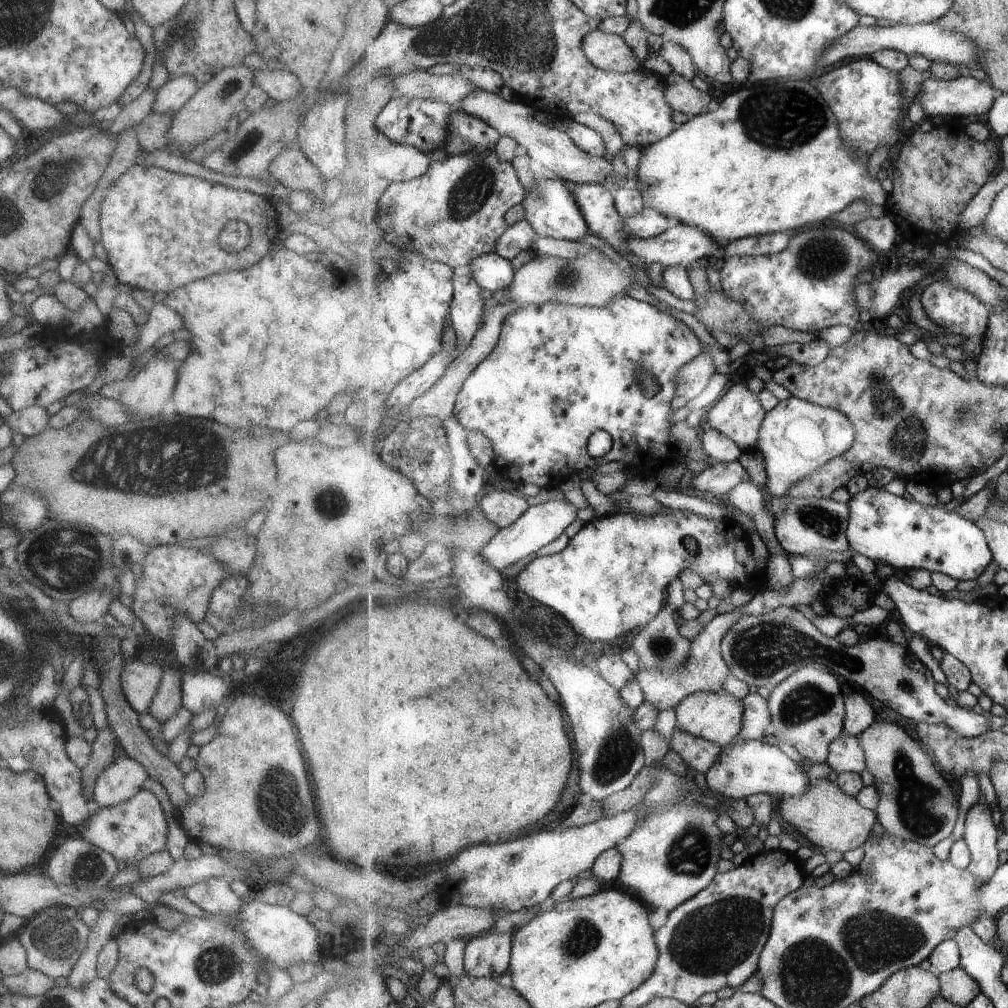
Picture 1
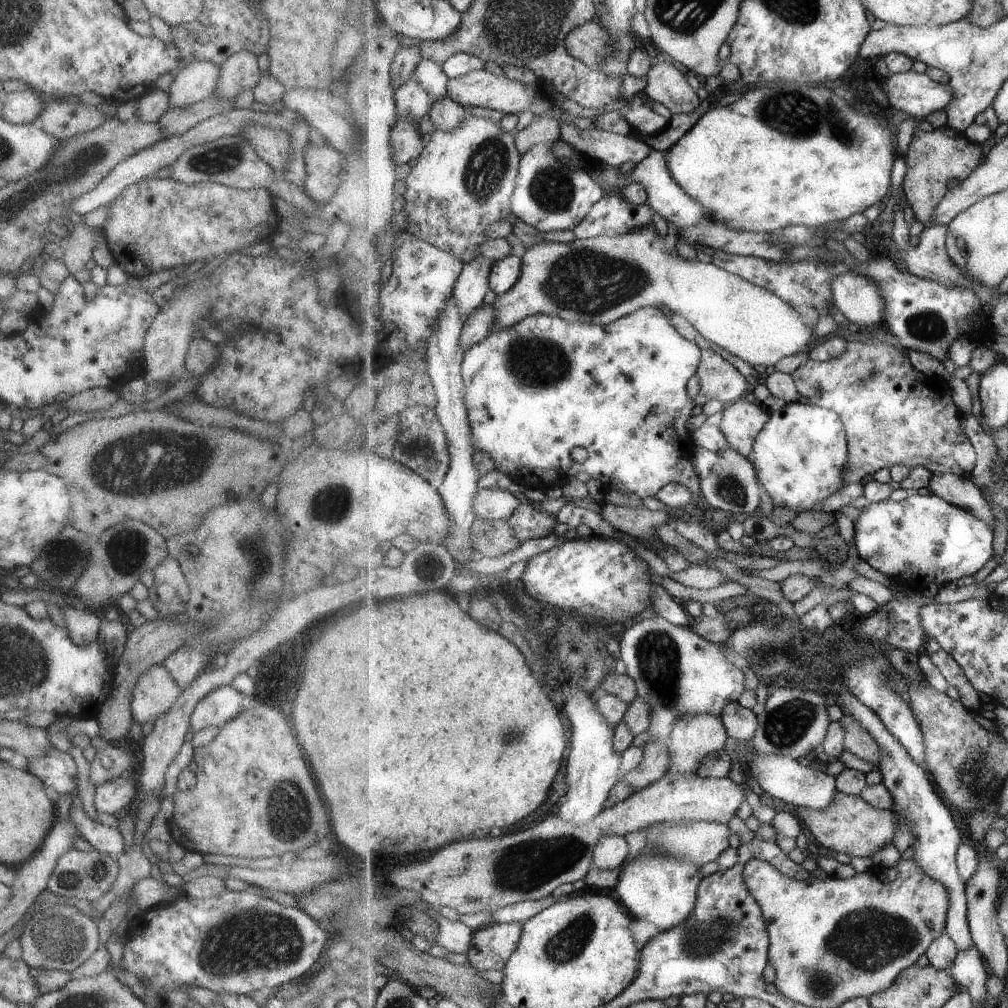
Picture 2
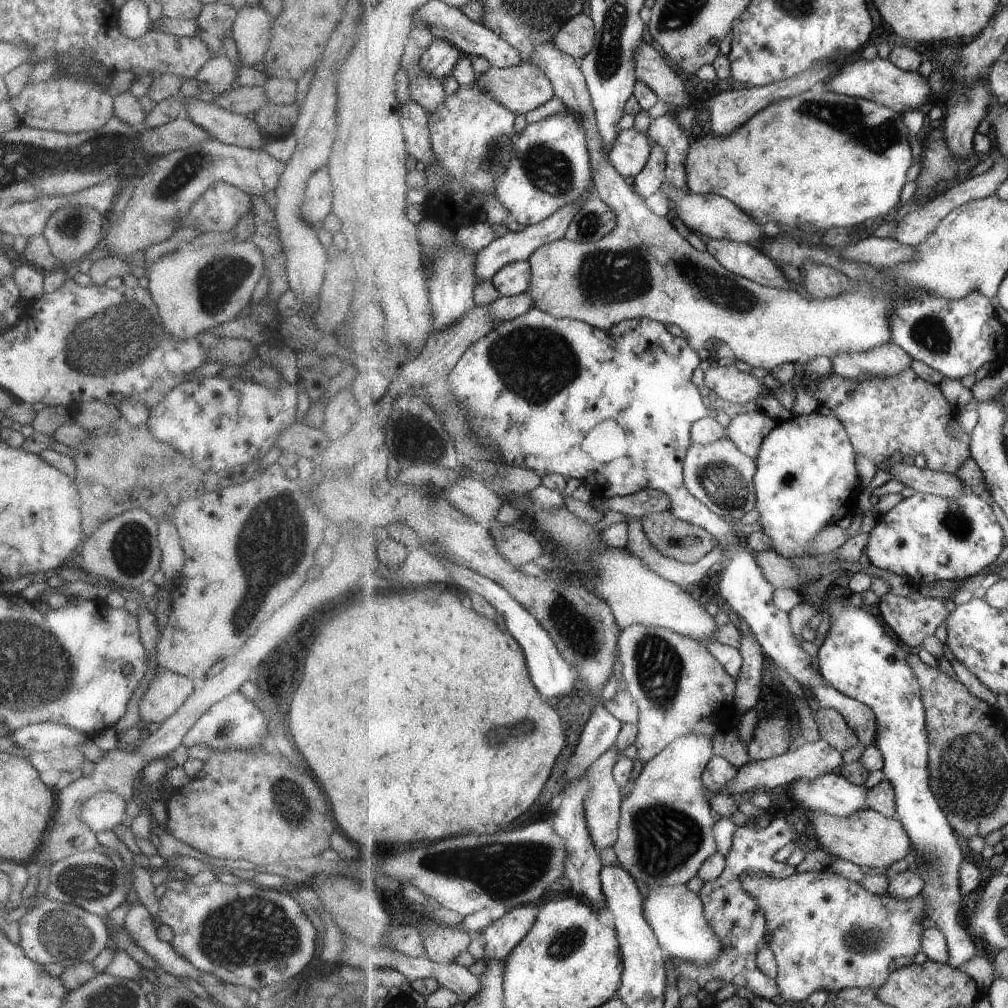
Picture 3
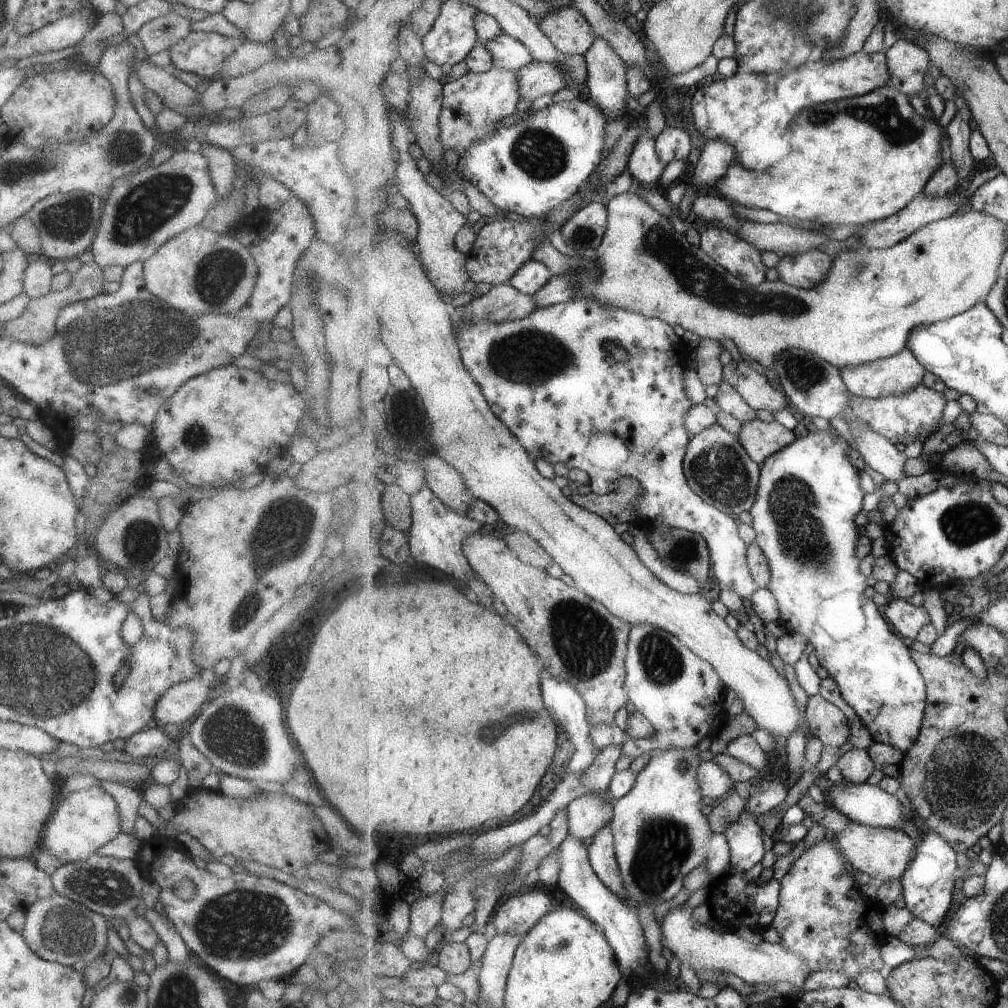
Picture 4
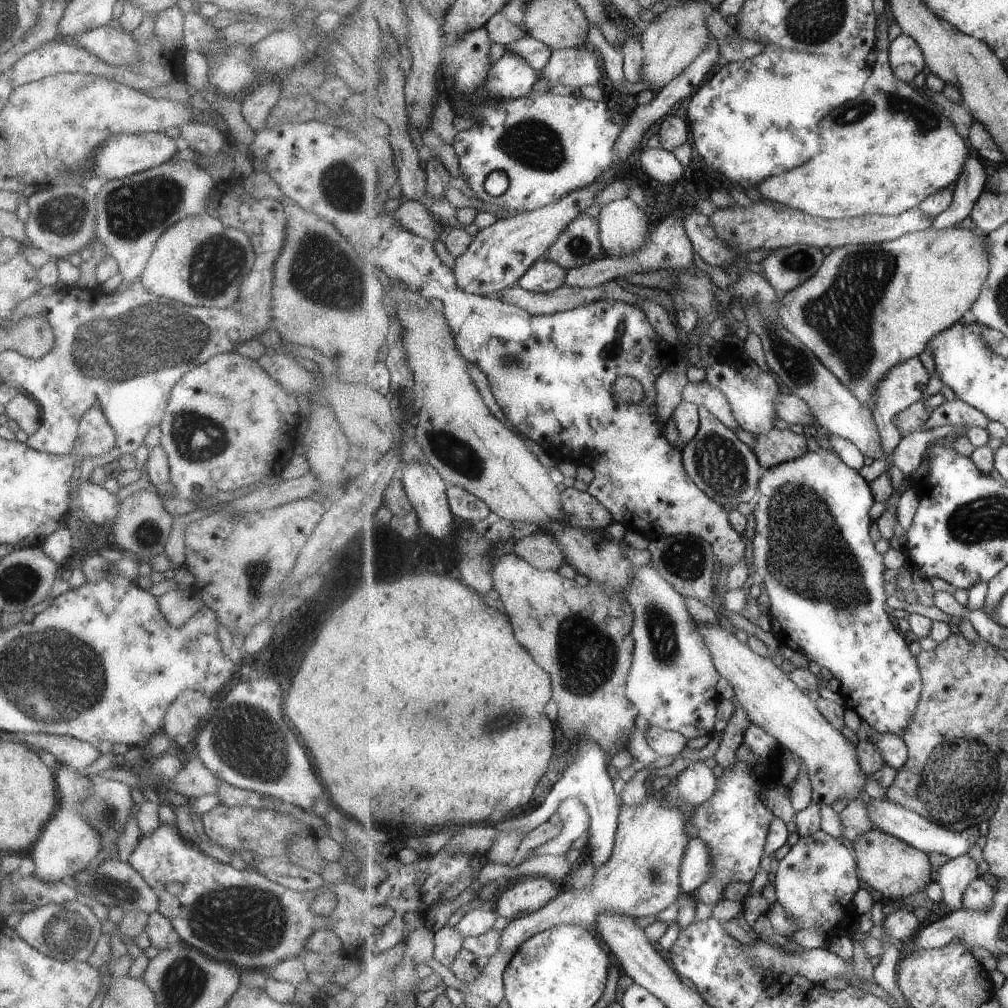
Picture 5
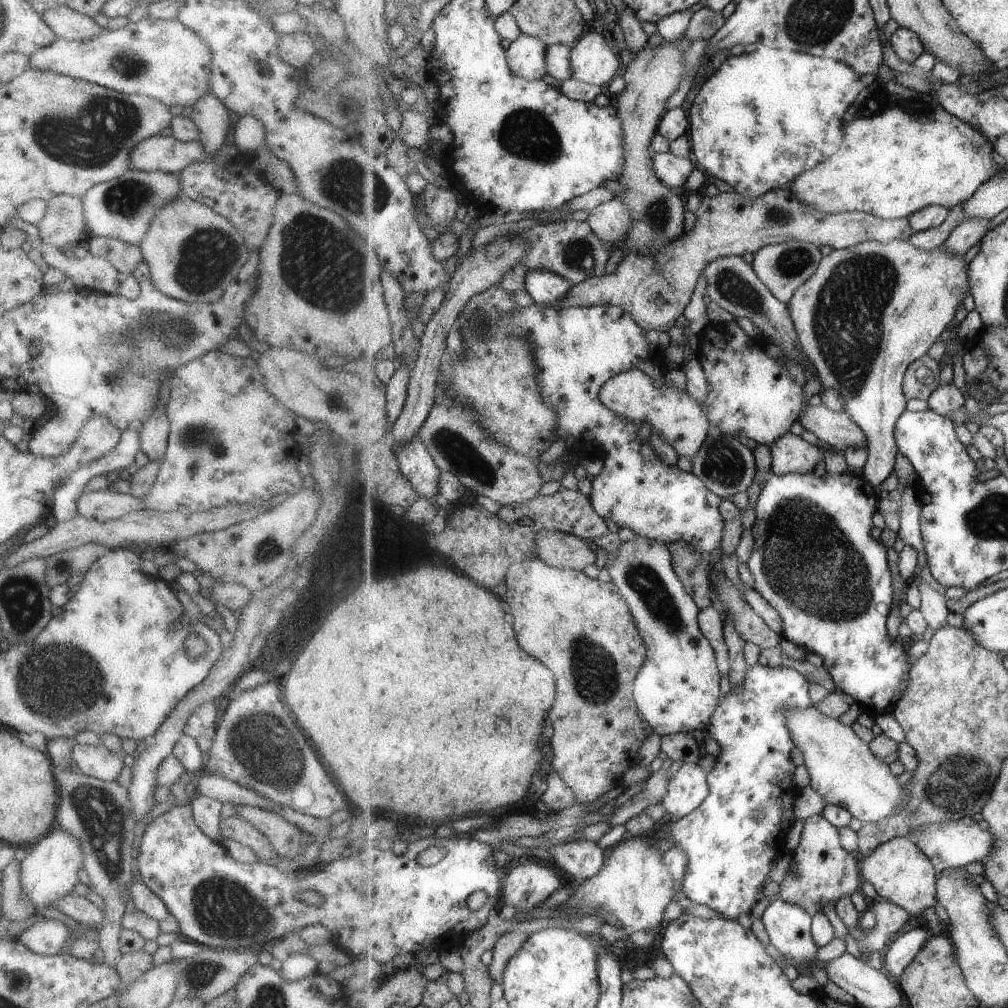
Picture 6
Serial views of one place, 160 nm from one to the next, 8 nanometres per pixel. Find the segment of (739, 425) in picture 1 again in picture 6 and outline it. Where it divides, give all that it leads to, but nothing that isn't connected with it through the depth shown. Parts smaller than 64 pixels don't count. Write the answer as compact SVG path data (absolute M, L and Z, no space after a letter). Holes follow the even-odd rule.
M790 431L770 446L770 452L771 475L808 473L813 471L819 460L823 460L822 449Z

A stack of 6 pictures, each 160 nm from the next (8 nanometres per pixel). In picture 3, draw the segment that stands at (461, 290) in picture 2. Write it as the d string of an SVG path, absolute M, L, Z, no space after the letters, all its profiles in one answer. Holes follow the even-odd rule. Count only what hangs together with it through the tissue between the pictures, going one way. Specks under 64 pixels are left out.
M596 187L592 194L585 200L579 203L568 204L567 207L563 207L561 210L557 211L551 219L544 220L543 223L536 225L526 226L522 231L509 232L506 235L495 239L489 246L486 246L483 250L480 250L476 254L476 265L475 265L475 274L479 280L478 283L483 282L484 280L492 280L496 275L496 272L499 272L504 266L511 264L515 261L528 261L529 257L533 254L534 250L537 250L540 246L543 246L547 243L552 243L553 241L562 239L566 237L569 225L575 214L578 210L581 210L581 207L584 207L591 198L596 197Z

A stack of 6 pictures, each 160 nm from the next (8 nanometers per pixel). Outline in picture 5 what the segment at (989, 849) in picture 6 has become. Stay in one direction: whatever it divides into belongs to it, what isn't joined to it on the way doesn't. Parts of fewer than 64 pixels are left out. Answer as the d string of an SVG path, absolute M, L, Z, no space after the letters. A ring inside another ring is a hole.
M886 796L881 800L870 798L870 801L864 804L864 808L865 816L871 819L872 824L877 829L891 836L900 838L907 844L921 849L923 852L929 852L929 854L931 854L931 852L938 852L949 856L951 860L969 852L969 848L972 846L964 833L958 833L950 828L939 826L939 824L927 820L927 818L917 814L915 811L890 801Z

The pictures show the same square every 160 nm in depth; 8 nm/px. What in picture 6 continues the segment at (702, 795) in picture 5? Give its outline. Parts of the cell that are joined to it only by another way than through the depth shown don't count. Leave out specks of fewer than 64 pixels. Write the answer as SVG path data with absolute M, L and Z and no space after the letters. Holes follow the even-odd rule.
M684 763L670 777L661 805L669 814L683 818L693 812L709 796L708 773L695 763Z

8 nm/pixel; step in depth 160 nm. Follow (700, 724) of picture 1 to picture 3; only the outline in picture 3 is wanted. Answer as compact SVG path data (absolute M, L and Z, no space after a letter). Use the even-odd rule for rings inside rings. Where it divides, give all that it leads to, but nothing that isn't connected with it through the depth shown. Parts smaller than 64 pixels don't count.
M695 733L680 736L660 755L643 766L629 796L622 801L620 835L613 848L619 864L648 888L687 884L691 878L697 876L705 860L720 850L714 833L718 816L709 805L709 794L703 779L713 755L715 754L711 737Z

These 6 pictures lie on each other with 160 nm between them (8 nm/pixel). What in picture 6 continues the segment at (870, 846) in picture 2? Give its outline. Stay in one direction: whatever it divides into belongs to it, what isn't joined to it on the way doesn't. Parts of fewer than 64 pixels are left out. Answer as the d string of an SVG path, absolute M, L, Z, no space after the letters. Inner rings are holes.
M897 837L880 844L865 858L860 858L860 863L864 880L875 888L879 899L902 906L917 917L937 904L936 884L939 871L909 837Z

